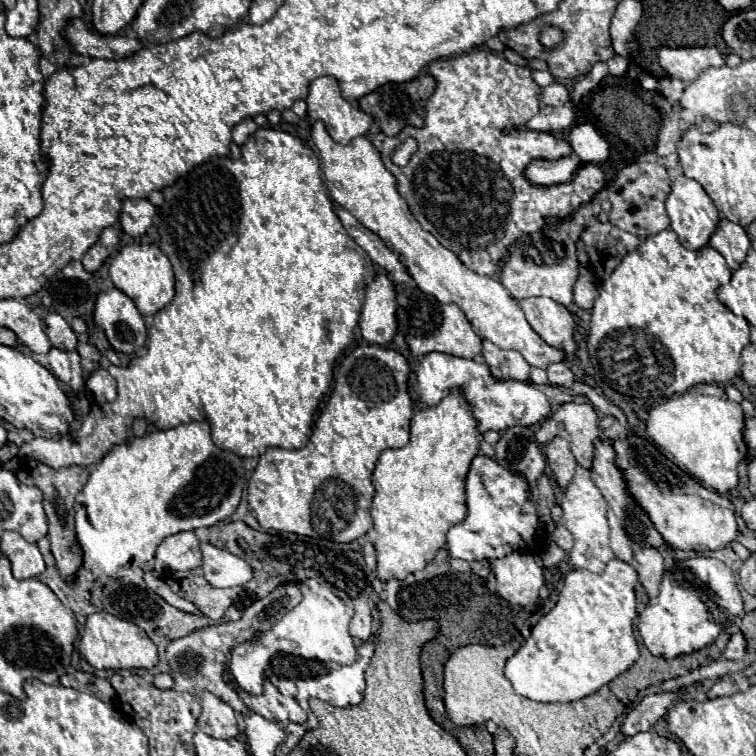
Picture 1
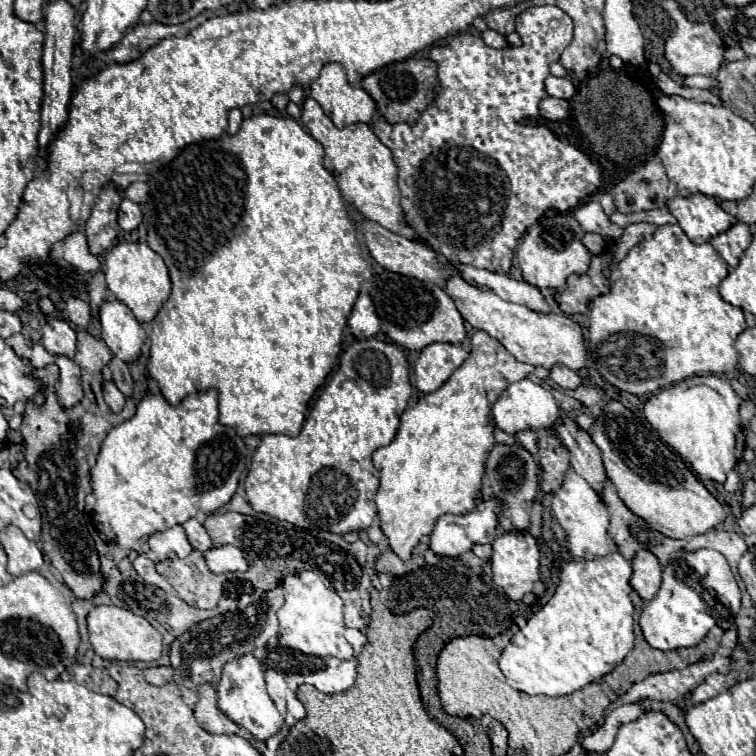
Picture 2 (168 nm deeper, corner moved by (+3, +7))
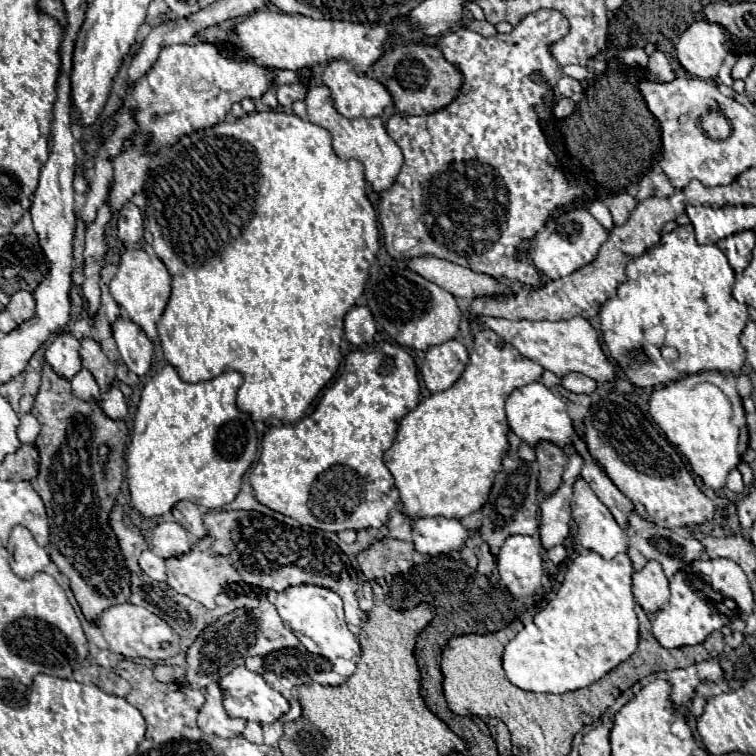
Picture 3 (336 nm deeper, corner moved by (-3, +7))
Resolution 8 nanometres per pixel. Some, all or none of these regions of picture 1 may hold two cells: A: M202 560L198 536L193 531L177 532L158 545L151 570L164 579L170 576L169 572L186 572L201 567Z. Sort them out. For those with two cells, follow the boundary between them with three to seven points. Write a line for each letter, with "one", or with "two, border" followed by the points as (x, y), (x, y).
A: one

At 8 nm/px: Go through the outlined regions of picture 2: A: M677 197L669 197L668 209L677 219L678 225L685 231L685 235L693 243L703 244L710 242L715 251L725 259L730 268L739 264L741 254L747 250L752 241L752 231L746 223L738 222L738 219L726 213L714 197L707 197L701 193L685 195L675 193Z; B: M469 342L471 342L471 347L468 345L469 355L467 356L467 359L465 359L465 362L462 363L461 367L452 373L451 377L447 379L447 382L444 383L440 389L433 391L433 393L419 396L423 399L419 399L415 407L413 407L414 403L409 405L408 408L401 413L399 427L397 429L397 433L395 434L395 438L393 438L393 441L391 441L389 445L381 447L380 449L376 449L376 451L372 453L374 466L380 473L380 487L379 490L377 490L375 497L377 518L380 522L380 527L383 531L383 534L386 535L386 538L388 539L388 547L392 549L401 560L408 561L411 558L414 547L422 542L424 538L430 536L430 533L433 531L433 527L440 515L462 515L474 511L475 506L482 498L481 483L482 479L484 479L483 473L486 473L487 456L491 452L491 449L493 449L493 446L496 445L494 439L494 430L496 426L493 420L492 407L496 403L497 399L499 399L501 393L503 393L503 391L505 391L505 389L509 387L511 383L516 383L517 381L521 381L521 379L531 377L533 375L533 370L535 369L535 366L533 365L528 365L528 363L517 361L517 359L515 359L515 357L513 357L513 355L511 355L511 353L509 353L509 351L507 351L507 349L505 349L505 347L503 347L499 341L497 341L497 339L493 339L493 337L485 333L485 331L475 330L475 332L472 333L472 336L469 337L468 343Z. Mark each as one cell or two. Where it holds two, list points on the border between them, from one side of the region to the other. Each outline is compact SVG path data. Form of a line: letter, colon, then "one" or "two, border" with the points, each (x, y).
A: two, border (738, 222), (715, 235), (710, 241)
B: one

